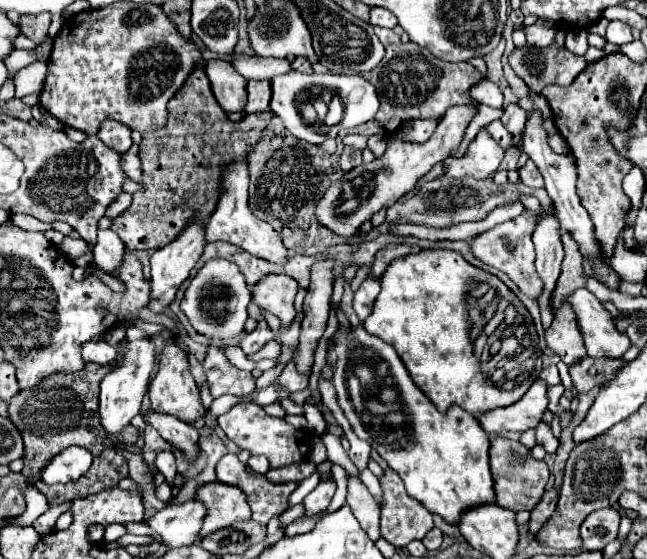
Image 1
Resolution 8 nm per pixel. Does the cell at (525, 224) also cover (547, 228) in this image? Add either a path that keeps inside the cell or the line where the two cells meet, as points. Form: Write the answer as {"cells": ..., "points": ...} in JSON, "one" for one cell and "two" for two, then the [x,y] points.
{"cells":"two","points":[[536,224],[532,235],[536,252],[534,265],[539,278],[544,281],[544,289],[541,290],[540,297],[537,299]]}

